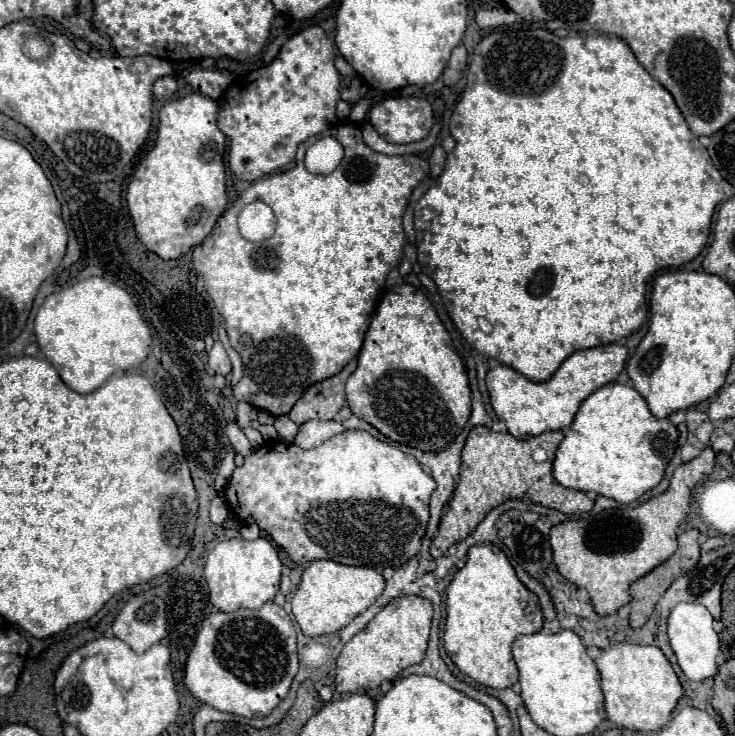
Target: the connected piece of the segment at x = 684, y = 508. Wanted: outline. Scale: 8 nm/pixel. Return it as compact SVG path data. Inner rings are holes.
M704 448L700 456L676 468L670 488L636 508L602 510L582 520L568 520L550 530L550 544L558 572L590 592L594 610L600 616L616 614L630 602L630 584L666 562L678 548L678 526L690 510L690 496L698 482L706 480L714 468L716 454Z

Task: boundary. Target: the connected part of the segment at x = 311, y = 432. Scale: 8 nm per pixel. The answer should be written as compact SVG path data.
M310 420L306 424L300 426L296 438L294 438L294 444L308 450L308 448L316 448L320 446L322 442L326 442L328 438L336 436L336 434L342 434L346 428L336 422L336 420L328 420L328 422L322 422L322 420Z

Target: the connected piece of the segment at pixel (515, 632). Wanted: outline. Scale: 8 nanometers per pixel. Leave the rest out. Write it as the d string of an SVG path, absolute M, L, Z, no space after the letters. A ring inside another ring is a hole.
M492 544L472 546L466 566L448 586L444 648L462 674L490 688L510 688L518 682L512 642L522 634L540 632L544 624L540 600L516 576L506 554Z

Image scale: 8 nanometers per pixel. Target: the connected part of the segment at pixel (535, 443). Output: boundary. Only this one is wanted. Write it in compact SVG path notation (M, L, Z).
M484 426L472 428L466 446L462 450L462 470L460 470L458 486L450 500L448 512L440 520L438 536L432 540L430 554L434 558L444 556L450 546L458 544L468 534L472 534L492 508L500 506L504 500L510 498L522 500L526 496L536 504L560 510L564 514L590 512L594 500L588 494L580 490L564 488L552 476L554 454L562 438L564 432L544 432L530 440L516 440L512 434L498 434Z

